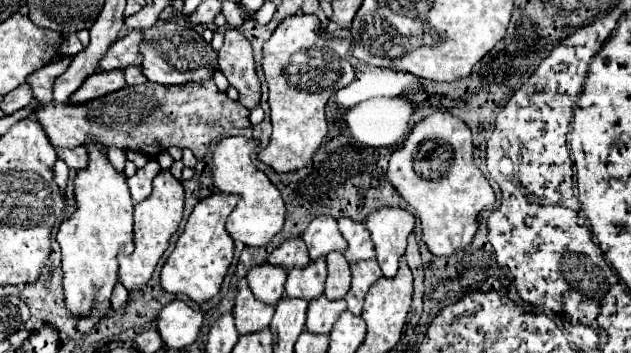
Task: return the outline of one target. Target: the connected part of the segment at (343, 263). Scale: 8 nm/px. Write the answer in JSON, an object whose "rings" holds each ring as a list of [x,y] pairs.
{"rings":[[[328,253],[328,279],[324,285],[324,295],[328,299],[342,299],[350,287],[350,265],[342,253]]]}

